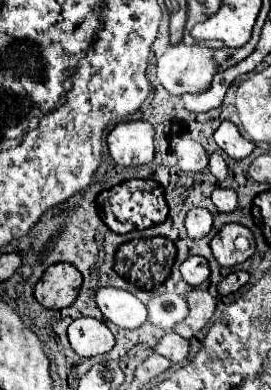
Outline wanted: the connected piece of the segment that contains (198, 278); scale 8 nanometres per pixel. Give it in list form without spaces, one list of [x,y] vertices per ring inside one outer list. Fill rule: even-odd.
[[[193,255],[193,257],[187,257],[183,263],[181,263],[181,275],[183,279],[197,287],[201,285],[203,281],[209,279],[209,265],[207,265],[207,259],[205,257],[199,257],[199,255]]]

